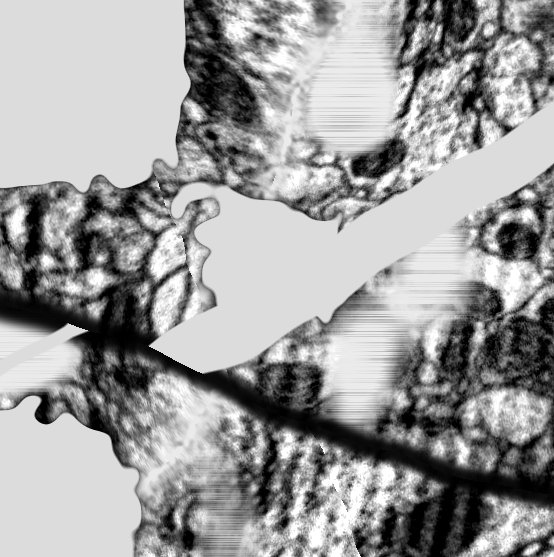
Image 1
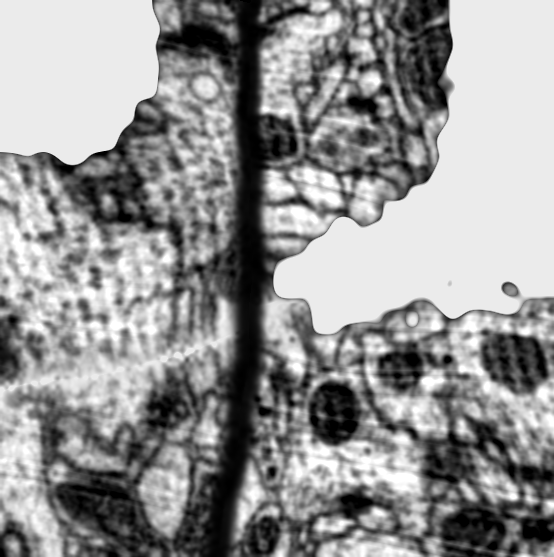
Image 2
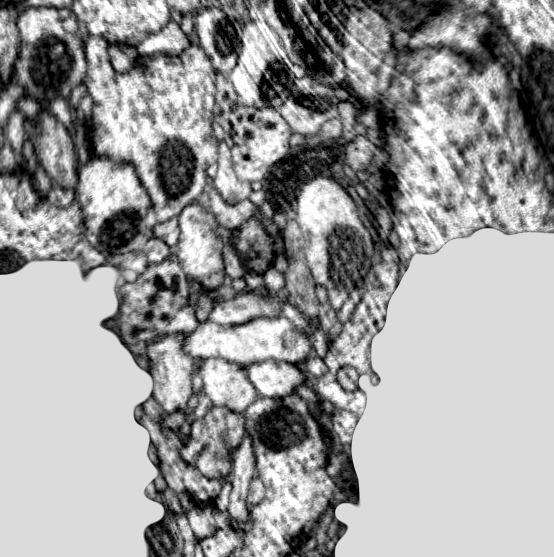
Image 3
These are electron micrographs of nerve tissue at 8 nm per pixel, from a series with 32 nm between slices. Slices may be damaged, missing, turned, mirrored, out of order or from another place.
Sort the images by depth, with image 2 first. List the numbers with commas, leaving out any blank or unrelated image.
2, 3, 1

